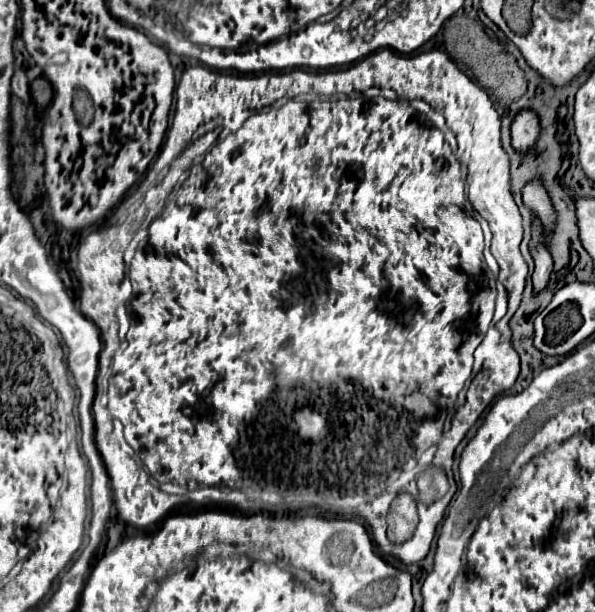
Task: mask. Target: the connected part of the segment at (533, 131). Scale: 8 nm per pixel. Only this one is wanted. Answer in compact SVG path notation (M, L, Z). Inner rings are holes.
M522 111L512 123L512 145L514 149L530 149L538 139L538 121L532 111Z

